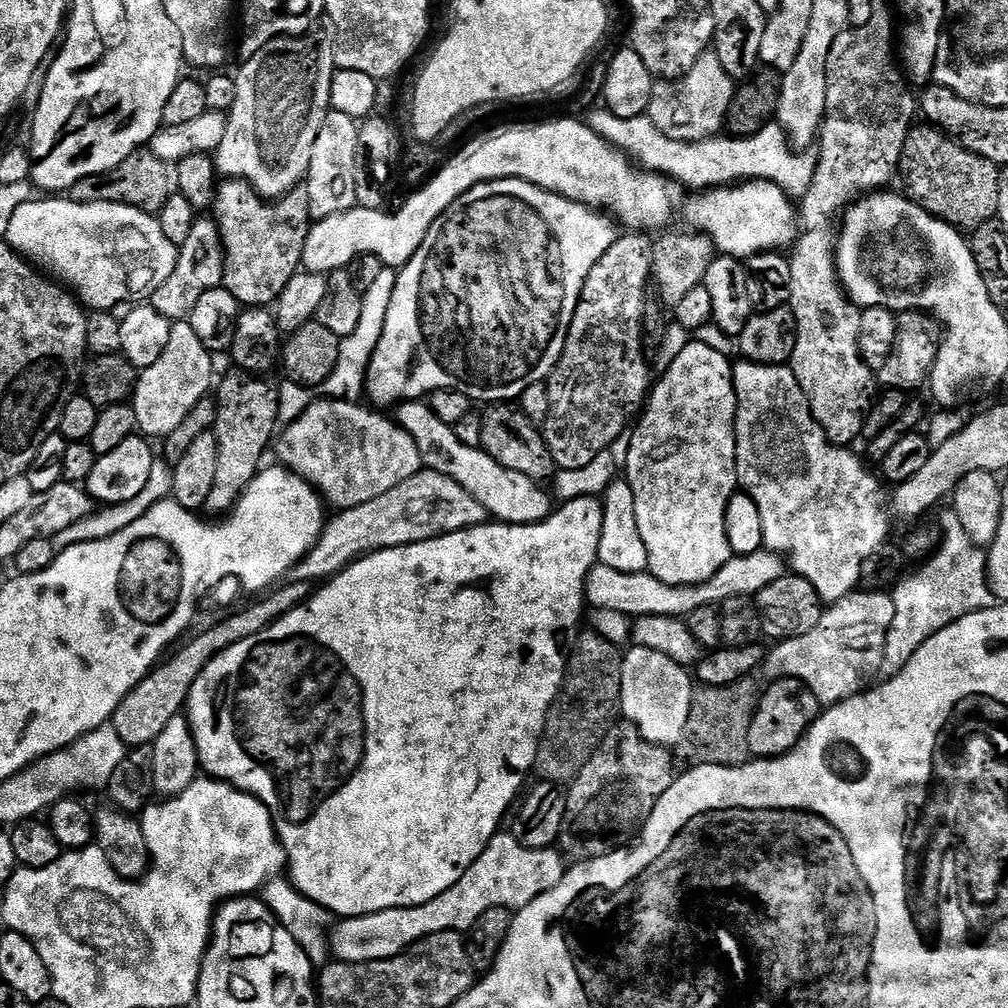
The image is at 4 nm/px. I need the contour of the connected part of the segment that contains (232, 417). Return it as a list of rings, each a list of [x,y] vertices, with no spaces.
[[[232,370],[215,389],[216,441],[218,442],[218,470],[210,498],[206,498],[203,511],[209,517],[220,518],[231,512],[240,495],[262,470],[264,455],[269,455],[280,424],[280,393],[268,378],[257,378],[253,373]]]

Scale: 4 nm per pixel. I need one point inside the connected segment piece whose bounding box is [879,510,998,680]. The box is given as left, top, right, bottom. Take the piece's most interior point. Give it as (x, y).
(953, 583)

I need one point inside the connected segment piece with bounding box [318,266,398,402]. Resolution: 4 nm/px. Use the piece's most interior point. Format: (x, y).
(348, 382)

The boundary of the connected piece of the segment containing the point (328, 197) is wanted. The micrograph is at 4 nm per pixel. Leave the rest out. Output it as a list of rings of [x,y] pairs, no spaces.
[[[329,112],[322,130],[318,130],[318,142],[314,142],[314,154],[310,154],[310,170],[306,187],[310,194],[310,206],[319,209],[320,204],[332,204],[327,215],[342,214],[357,207],[357,146],[359,123],[341,112]]]

